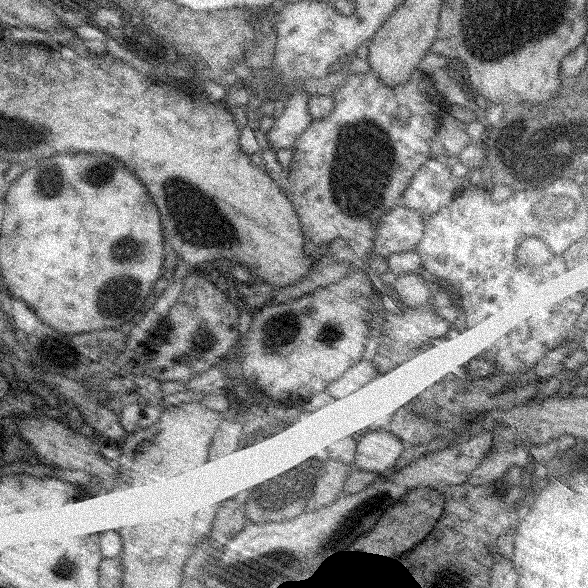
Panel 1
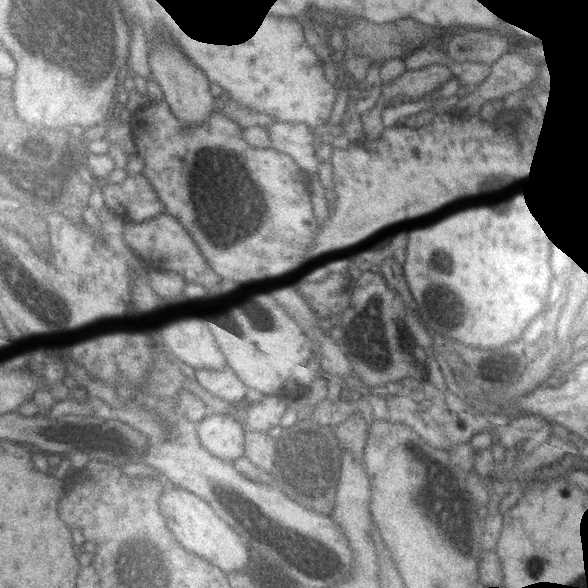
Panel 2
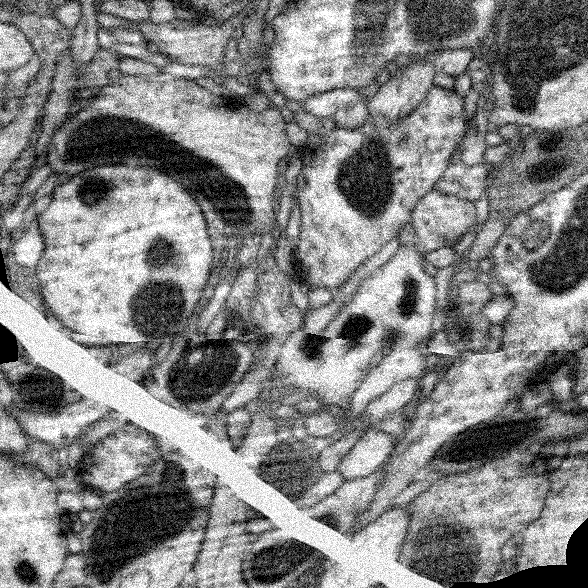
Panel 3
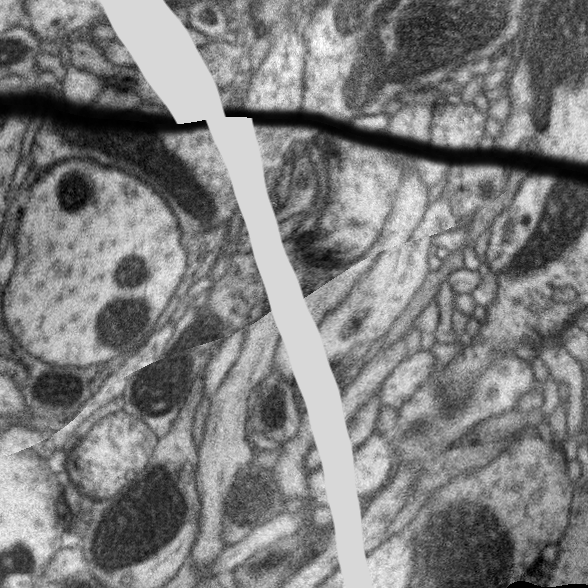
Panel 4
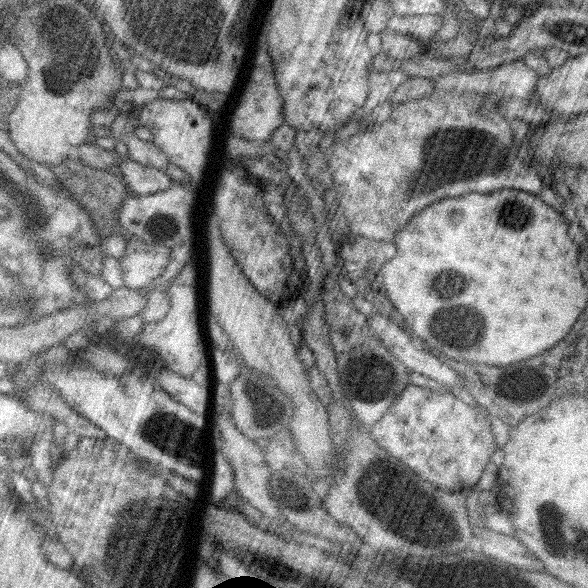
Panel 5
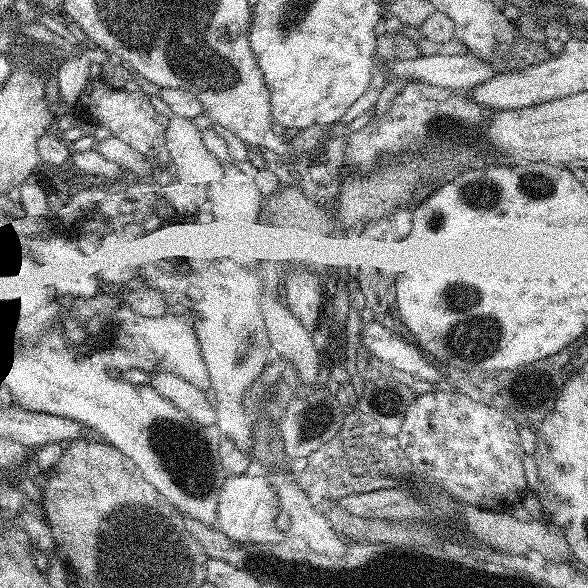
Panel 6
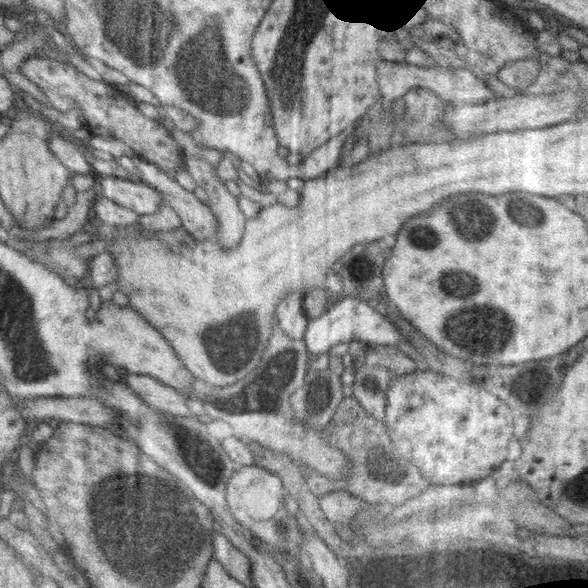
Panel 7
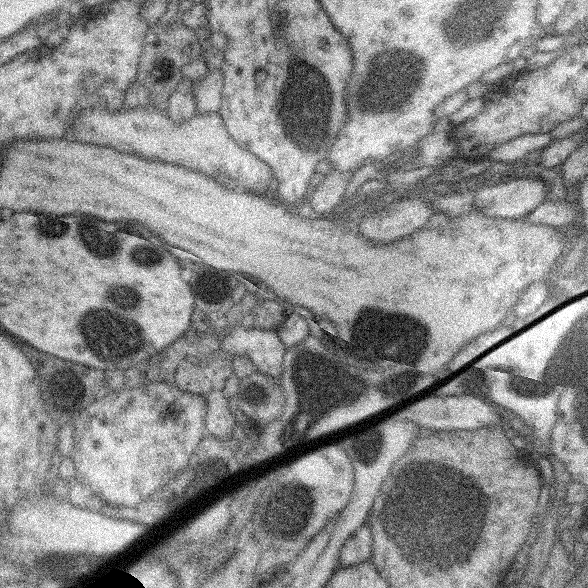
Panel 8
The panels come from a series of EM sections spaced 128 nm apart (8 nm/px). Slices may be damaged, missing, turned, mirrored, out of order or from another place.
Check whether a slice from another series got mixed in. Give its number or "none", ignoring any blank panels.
none

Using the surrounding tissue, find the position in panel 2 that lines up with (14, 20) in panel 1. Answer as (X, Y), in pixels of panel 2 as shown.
(529, 81)

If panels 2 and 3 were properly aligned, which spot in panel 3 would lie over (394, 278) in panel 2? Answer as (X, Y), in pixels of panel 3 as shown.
(217, 275)

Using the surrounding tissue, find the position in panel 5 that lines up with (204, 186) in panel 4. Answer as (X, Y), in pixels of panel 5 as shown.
(370, 203)

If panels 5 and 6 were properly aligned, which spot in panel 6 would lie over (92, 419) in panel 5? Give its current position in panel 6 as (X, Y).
(87, 425)

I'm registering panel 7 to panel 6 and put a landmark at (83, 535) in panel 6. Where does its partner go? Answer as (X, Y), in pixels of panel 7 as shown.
(74, 508)

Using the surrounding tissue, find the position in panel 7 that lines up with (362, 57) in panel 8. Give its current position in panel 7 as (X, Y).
(227, 49)

